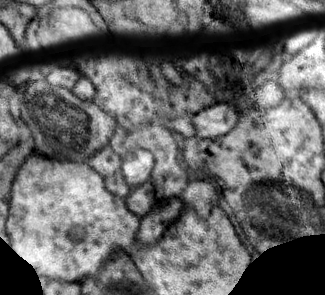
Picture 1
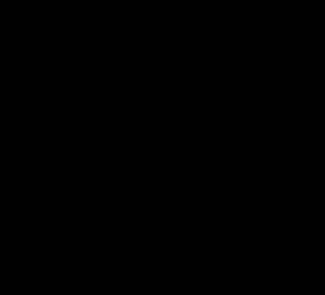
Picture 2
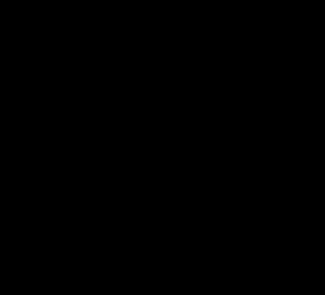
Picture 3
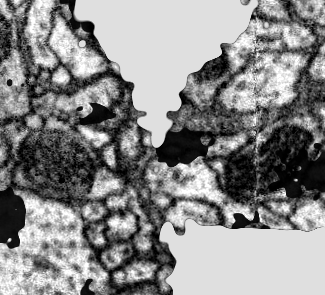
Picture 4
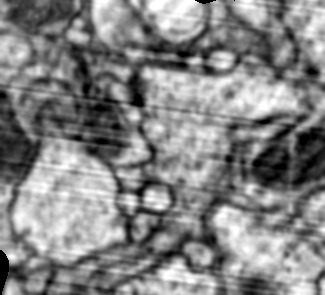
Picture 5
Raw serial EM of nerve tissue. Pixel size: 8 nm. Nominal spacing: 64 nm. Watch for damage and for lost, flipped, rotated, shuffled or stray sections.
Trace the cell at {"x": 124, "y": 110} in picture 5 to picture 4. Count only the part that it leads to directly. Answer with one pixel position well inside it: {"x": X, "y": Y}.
{"x": 108, "y": 155}

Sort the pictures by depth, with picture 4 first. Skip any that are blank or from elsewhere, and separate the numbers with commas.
4, 1, 5

